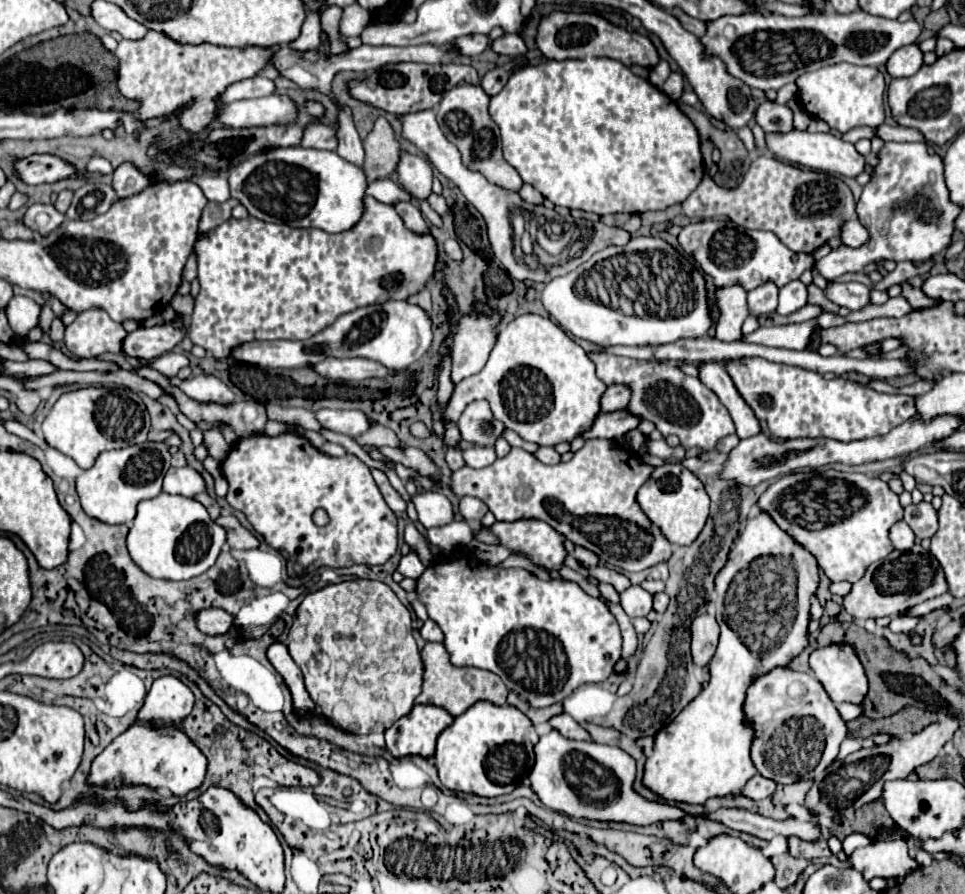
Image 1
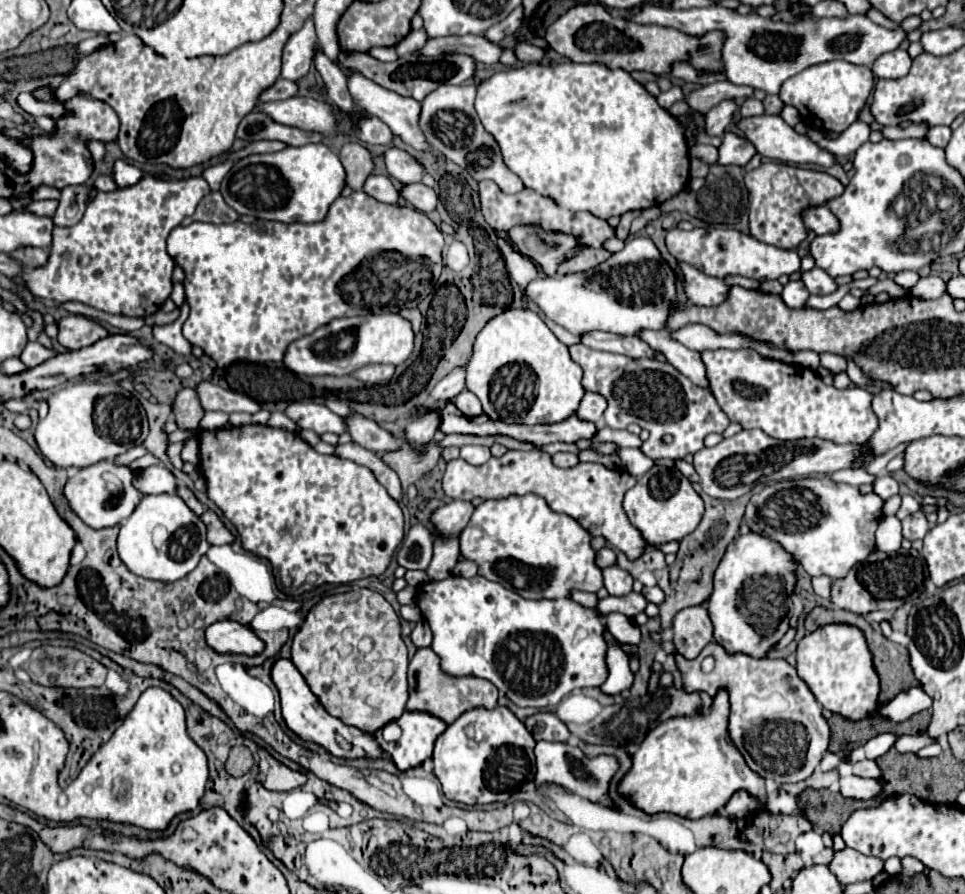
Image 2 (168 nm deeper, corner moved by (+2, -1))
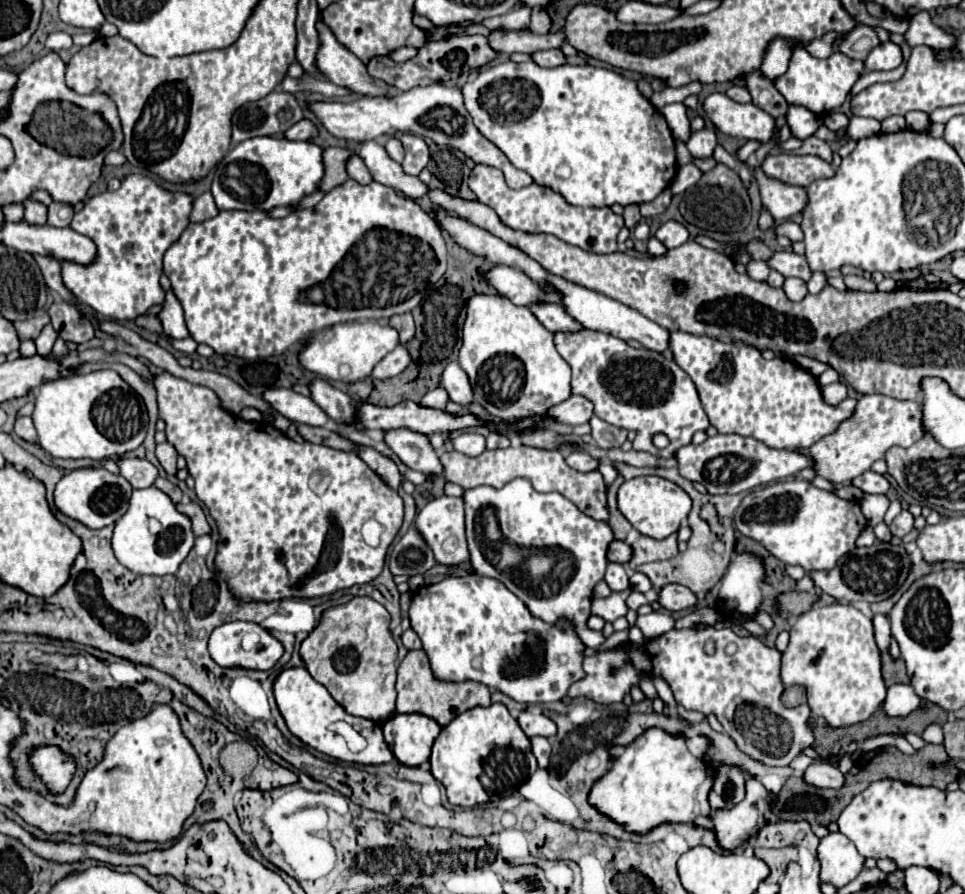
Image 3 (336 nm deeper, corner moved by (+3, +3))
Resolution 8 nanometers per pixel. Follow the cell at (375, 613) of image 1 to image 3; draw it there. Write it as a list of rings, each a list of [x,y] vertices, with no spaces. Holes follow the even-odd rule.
[[[368,596],[326,608],[318,626],[300,644],[300,658],[316,682],[352,716],[386,722],[396,712],[398,646],[390,632],[390,614]]]

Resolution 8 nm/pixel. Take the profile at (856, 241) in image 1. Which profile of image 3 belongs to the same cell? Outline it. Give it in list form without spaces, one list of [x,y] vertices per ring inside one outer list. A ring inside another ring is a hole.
[[[756,170],[756,180],[760,186],[762,204],[770,210],[778,224],[790,220],[796,214],[802,214],[804,206],[808,206],[808,194],[802,186],[782,184],[774,178],[764,176],[762,170]]]

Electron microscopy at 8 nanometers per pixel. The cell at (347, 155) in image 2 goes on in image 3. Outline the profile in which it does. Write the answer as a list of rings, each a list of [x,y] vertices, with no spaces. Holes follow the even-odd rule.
[[[330,146],[324,150],[322,156],[324,156],[326,172],[324,172],[320,190],[328,192],[328,190],[332,190],[348,180],[346,164],[348,164],[348,158],[352,156],[352,152],[348,148],[342,148],[342,146]]]

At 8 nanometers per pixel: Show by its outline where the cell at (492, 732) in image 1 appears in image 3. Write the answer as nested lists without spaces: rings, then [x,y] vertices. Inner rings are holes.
[[[492,704],[488,708],[476,706],[458,714],[436,738],[430,764],[434,764],[434,778],[444,784],[448,800],[466,808],[510,796],[536,770],[530,738],[504,704]]]

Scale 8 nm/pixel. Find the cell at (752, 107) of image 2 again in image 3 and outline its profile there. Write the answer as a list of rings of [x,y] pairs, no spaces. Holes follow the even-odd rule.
[[[732,86],[732,88],[726,92],[726,96],[728,96],[728,98],[732,98],[734,102],[742,102],[742,104],[752,102],[750,92],[748,92],[746,88],[740,88],[740,86]]]

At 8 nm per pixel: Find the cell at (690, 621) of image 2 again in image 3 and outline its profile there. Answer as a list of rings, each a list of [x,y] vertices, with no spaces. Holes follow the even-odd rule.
[[[668,584],[662,588],[658,602],[670,610],[670,612],[680,612],[680,610],[692,610],[698,606],[698,598],[680,584]]]

